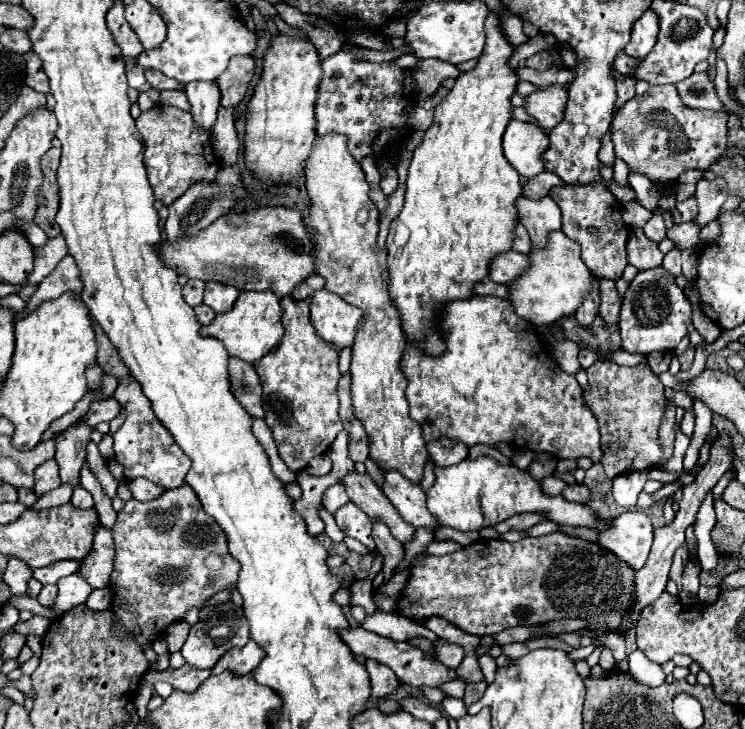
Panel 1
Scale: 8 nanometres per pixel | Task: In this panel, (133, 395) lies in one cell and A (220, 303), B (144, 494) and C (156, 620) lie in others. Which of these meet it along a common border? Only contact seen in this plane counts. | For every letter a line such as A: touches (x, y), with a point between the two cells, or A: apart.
A: apart
B: touches (149, 480)
C: touches (174, 488)

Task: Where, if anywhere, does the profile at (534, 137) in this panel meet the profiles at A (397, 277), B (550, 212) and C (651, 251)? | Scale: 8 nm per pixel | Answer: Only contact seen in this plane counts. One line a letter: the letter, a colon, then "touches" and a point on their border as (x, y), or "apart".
A: touches (503, 150)
B: apart
C: apart

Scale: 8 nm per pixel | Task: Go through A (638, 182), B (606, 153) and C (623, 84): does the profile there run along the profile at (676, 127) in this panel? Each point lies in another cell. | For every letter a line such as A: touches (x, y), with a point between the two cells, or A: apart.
A: touches (643, 174)
B: touches (612, 142)
C: touches (625, 103)

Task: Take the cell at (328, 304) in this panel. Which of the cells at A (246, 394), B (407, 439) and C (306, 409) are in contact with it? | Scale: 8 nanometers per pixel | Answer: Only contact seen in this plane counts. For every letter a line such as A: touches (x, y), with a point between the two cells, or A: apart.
A: apart
B: touches (349, 304)
C: touches (315, 331)

